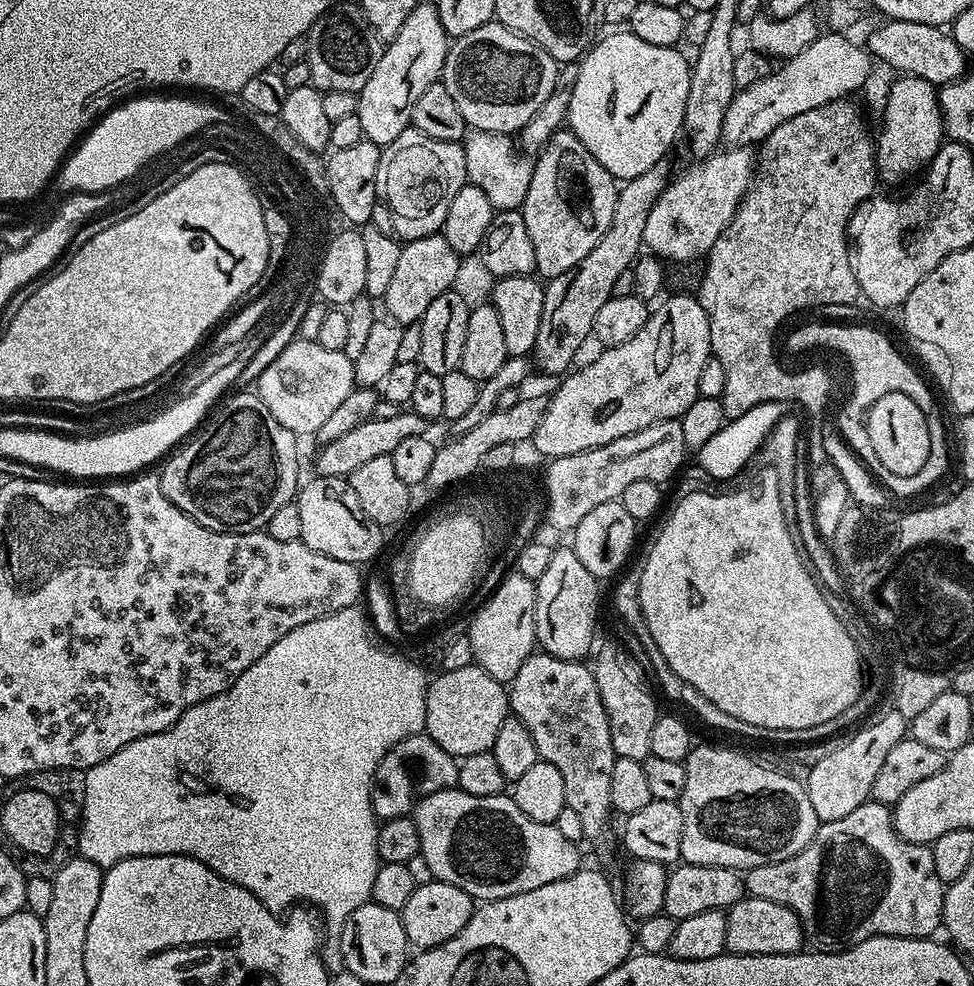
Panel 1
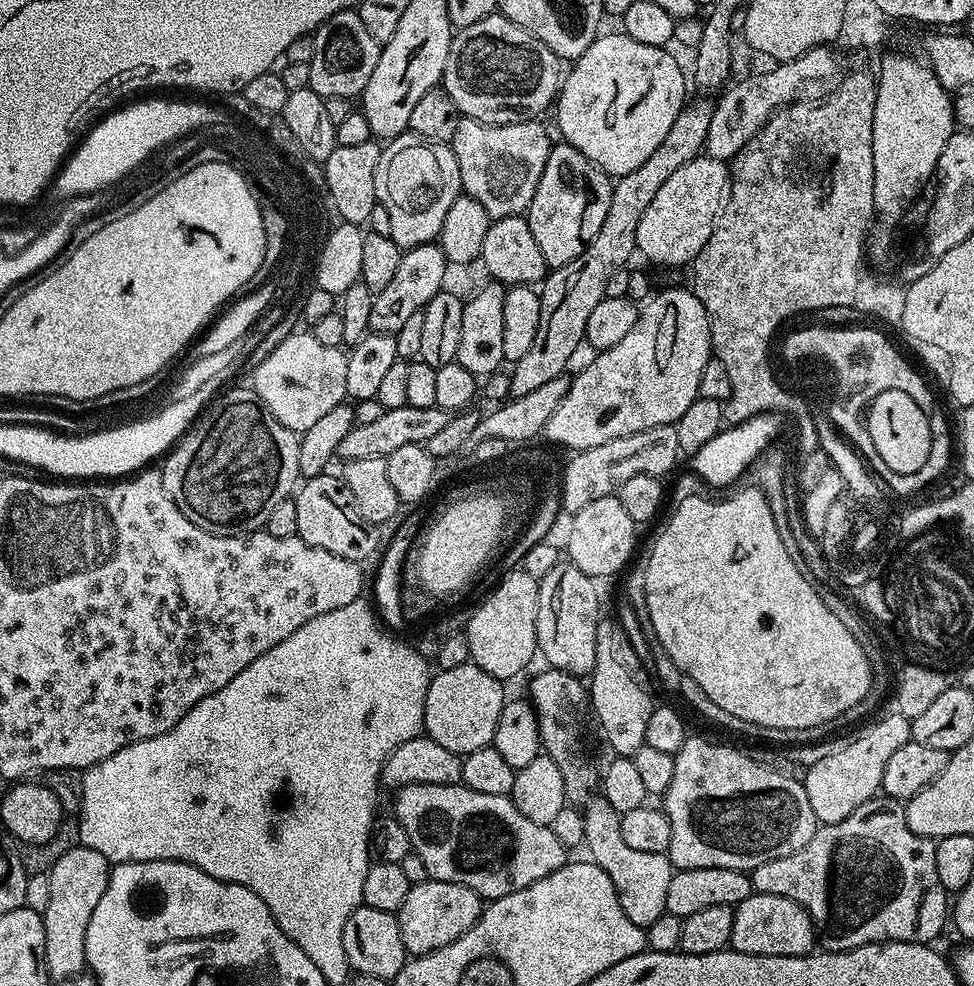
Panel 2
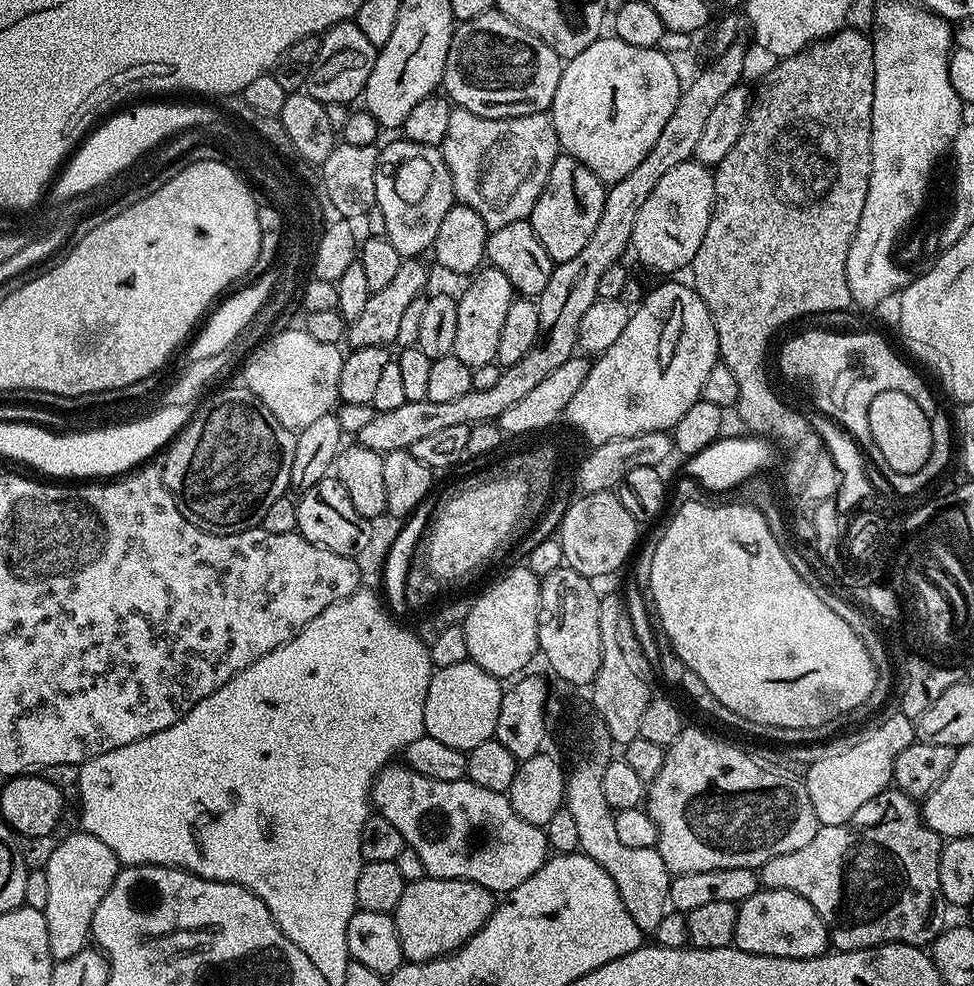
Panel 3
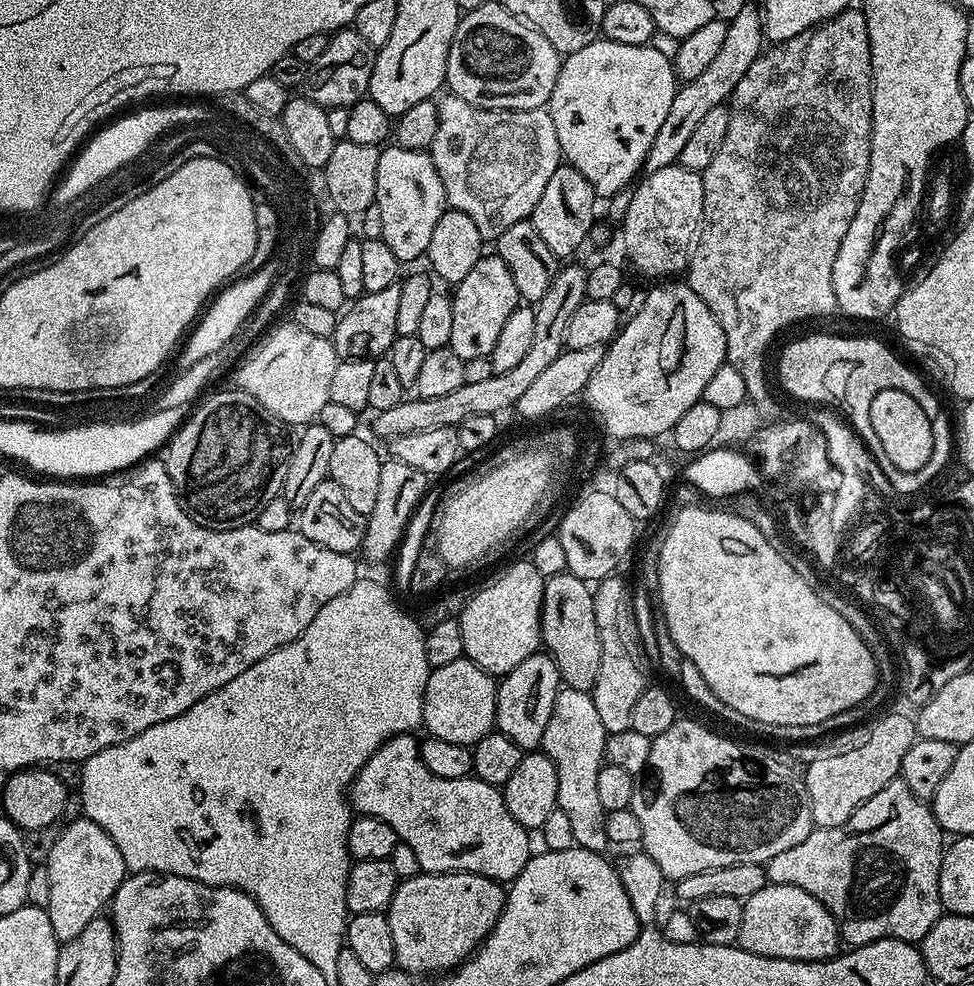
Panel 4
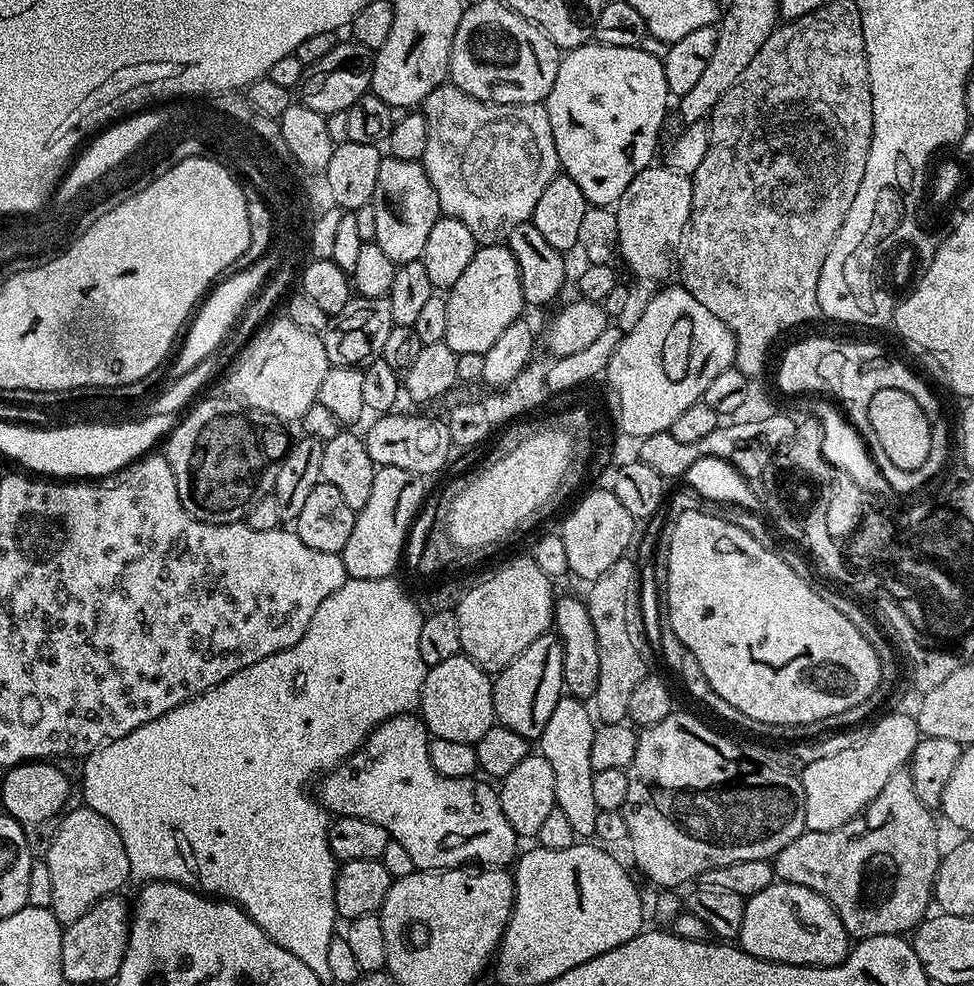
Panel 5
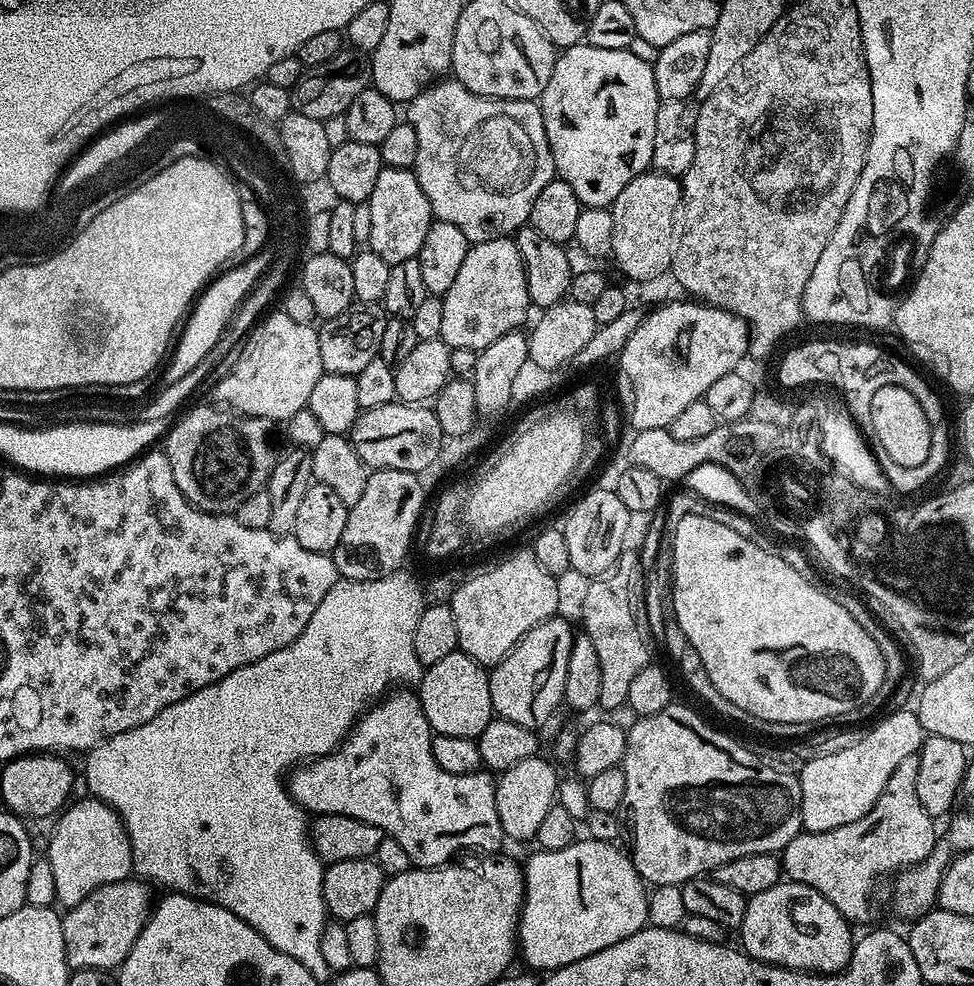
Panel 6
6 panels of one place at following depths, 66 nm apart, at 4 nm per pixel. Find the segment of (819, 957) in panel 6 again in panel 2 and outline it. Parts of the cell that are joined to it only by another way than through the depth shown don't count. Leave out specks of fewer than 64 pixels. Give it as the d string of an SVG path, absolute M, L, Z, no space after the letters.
M756 892L735 905L731 951L755 956L807 956L818 940L810 914L790 898Z

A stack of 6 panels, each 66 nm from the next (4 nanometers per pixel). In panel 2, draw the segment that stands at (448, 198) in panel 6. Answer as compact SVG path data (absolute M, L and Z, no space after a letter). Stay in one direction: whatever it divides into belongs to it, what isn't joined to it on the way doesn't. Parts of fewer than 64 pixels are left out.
M462 118L458 122L458 130L454 130L450 147L454 158L458 158L463 195L479 202L482 210L486 210L493 221L527 213L528 203L534 198L534 190L538 190L538 178L542 178L542 170L546 170L546 158L554 143L553 137L548 137L547 130L540 123L539 119L534 119L517 124L483 124L477 120Z

